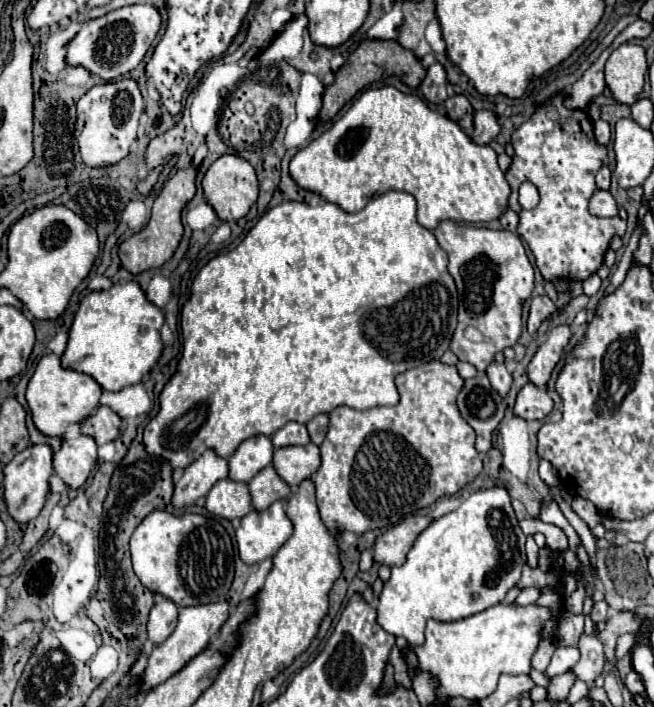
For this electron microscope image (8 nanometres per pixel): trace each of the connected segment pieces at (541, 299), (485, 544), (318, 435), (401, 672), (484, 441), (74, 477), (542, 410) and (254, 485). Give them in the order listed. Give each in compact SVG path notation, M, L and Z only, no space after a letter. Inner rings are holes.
M535 296L531 300L531 308L529 308L529 318L527 318L527 332L533 336L537 332L537 328L541 326L541 322L555 312L555 302L549 296Z
M495 486L489 490L473 492L457 510L433 520L419 534L403 566L391 568L391 578L385 582L379 596L377 622L389 634L407 638L409 644L423 644L423 628L429 618L453 622L499 604L505 594L519 582L525 560L525 534L517 524L507 490ZM471 592L479 594L477 602L471 600Z
M317 414L315 418L311 418L307 422L307 432L309 432L309 438L311 438L313 444L319 446L323 442L327 426L329 426L329 416L327 414Z
M394 645L390 652L390 661L394 667L394 679L400 683L405 689L412 689L412 680L408 676L407 666L400 656L400 651Z
M477 374L475 378L465 380L457 404L461 416L477 434L477 452L487 452L491 448L491 434L505 412L501 396L491 388L485 374Z
M83 434L71 440L63 440L61 448L53 454L53 470L71 490L77 490L85 484L95 462L97 462L95 440Z
M527 382L517 394L515 416L523 420L541 420L551 410L553 410L553 400L549 398L549 394L531 382Z
M273 466L263 468L251 482L249 482L253 510L267 510L273 502L287 500L291 496L291 488L277 476Z

